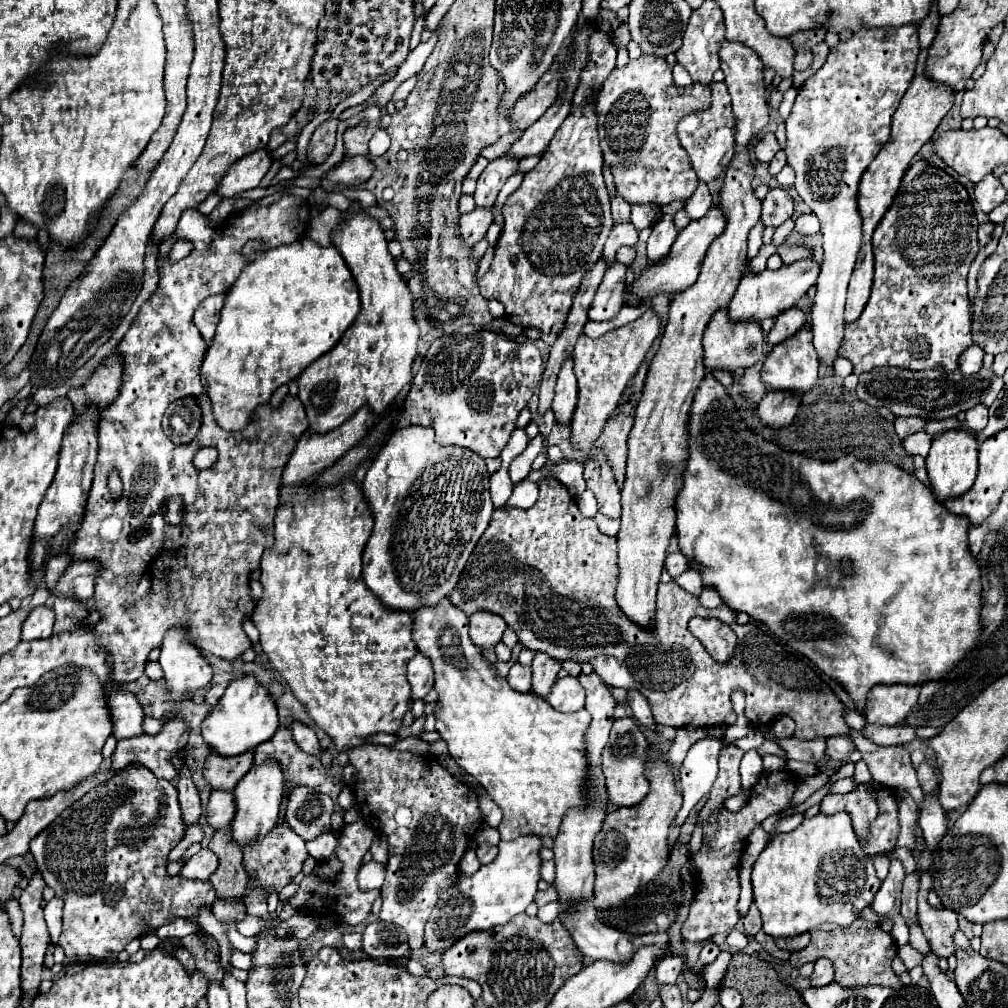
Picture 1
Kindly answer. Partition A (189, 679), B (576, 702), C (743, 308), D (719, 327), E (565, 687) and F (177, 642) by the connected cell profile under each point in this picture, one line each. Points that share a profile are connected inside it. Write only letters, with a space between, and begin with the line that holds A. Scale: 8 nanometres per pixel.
A F
B E
C
D

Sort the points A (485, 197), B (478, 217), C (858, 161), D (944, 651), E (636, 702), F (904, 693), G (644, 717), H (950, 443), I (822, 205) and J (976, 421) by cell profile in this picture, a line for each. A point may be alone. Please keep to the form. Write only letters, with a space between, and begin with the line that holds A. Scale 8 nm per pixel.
A
B
C I
D
E G
F
H
J

